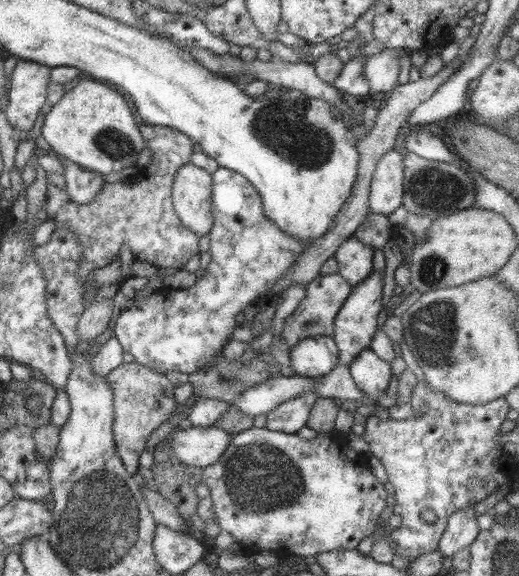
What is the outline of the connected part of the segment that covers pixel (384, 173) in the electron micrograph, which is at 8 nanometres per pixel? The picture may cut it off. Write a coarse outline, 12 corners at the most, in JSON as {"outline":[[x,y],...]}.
{"outline":[[383,154],[373,171],[368,212],[402,206],[403,156]]}

